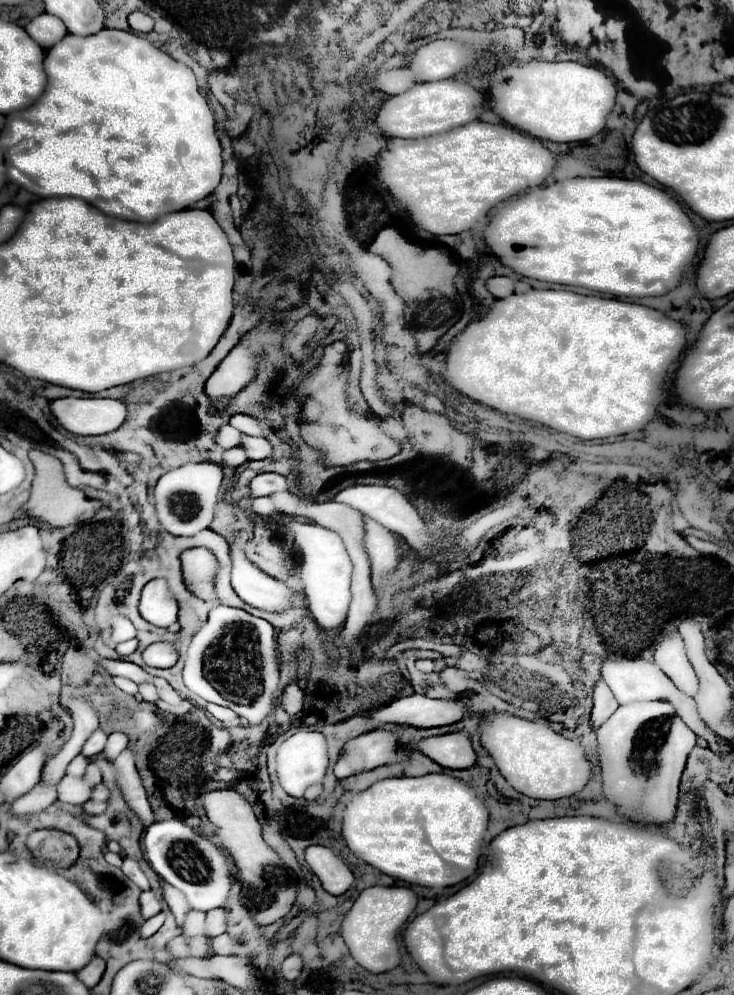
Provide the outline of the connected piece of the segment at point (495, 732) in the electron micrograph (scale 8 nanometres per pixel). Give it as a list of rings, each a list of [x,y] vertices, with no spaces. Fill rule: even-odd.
[[[484,712],[484,722],[480,724],[480,746],[494,760],[498,772],[504,780],[518,792],[530,798],[540,800],[558,800],[580,792],[590,780],[590,762],[584,758],[584,748],[572,740],[566,740],[562,734],[556,734],[552,728],[540,722],[530,722],[504,712]]]

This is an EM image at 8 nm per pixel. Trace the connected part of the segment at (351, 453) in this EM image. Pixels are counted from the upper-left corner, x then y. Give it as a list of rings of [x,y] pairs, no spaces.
[[[334,342],[324,348],[324,356],[320,364],[302,380],[302,386],[296,390],[296,396],[304,402],[300,412],[300,436],[306,444],[318,450],[324,466],[348,466],[354,462],[380,462],[392,458],[400,452],[400,444],[386,436],[382,430],[382,420],[364,418],[362,414],[354,414],[348,408],[346,384],[348,384],[348,348],[344,342]]]

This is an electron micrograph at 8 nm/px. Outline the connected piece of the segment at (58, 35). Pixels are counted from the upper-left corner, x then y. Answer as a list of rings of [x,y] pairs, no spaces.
[[[40,14],[36,18],[32,18],[26,24],[26,32],[42,46],[42,48],[52,48],[56,42],[60,42],[66,36],[66,26],[60,18],[52,16],[52,14]]]

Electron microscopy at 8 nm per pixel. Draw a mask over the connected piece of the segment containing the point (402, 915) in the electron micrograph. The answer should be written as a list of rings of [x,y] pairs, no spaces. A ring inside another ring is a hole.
[[[372,886],[358,894],[352,908],[344,914],[340,936],[350,956],[368,972],[388,972],[400,964],[400,946],[396,936],[416,908],[416,894],[408,886]]]

